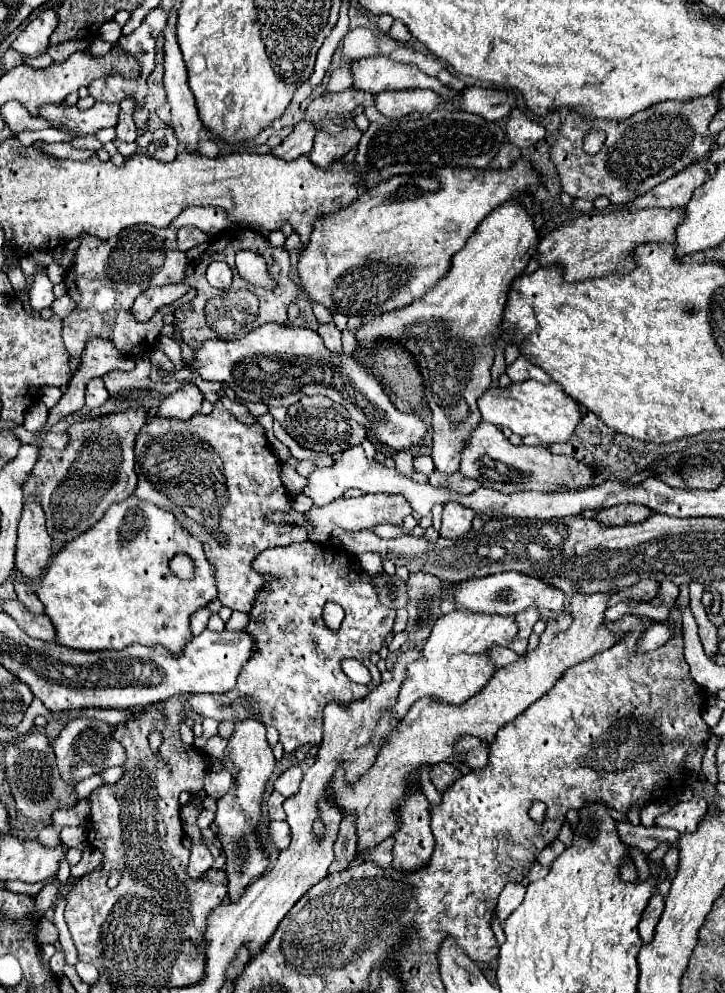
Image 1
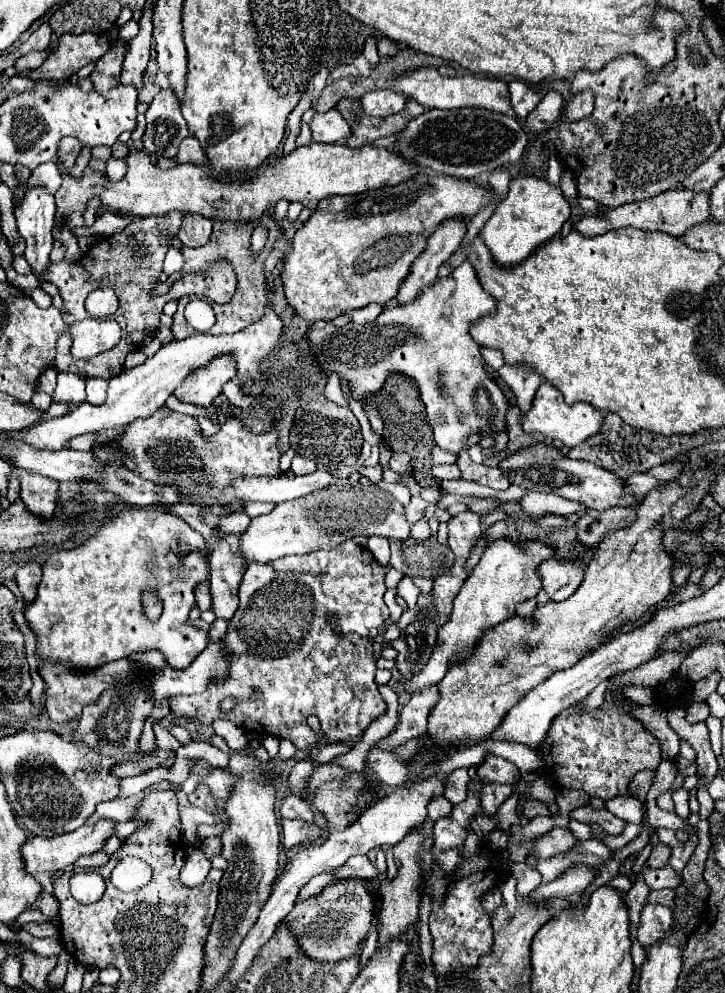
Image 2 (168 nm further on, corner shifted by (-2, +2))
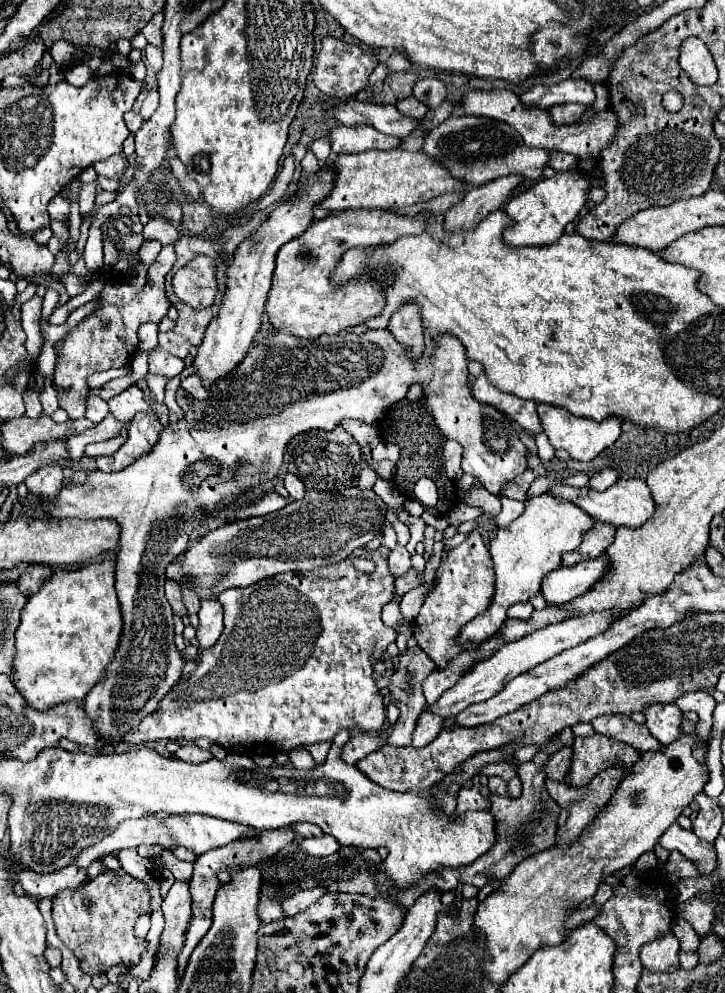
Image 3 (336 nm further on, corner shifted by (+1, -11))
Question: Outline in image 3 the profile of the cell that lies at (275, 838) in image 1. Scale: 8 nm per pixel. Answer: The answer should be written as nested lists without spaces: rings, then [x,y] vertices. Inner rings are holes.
[[[319,836],[319,838],[303,838],[299,842],[299,850],[303,850],[309,856],[331,856],[339,850],[339,842],[335,842],[335,838],[331,836]]]

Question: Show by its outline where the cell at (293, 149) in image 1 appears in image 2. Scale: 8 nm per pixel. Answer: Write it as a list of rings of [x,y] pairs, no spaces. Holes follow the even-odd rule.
[[[330,109],[326,113],[316,113],[310,121],[312,127],[312,141],[316,143],[344,143],[352,129],[344,117],[336,109]]]

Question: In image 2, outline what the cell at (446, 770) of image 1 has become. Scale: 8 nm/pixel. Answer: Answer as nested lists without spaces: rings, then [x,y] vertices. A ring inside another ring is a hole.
[[[456,769],[452,771],[448,777],[446,777],[446,791],[444,791],[444,797],[450,801],[450,803],[460,803],[466,799],[468,795],[468,783],[470,783],[470,775],[466,769]]]

